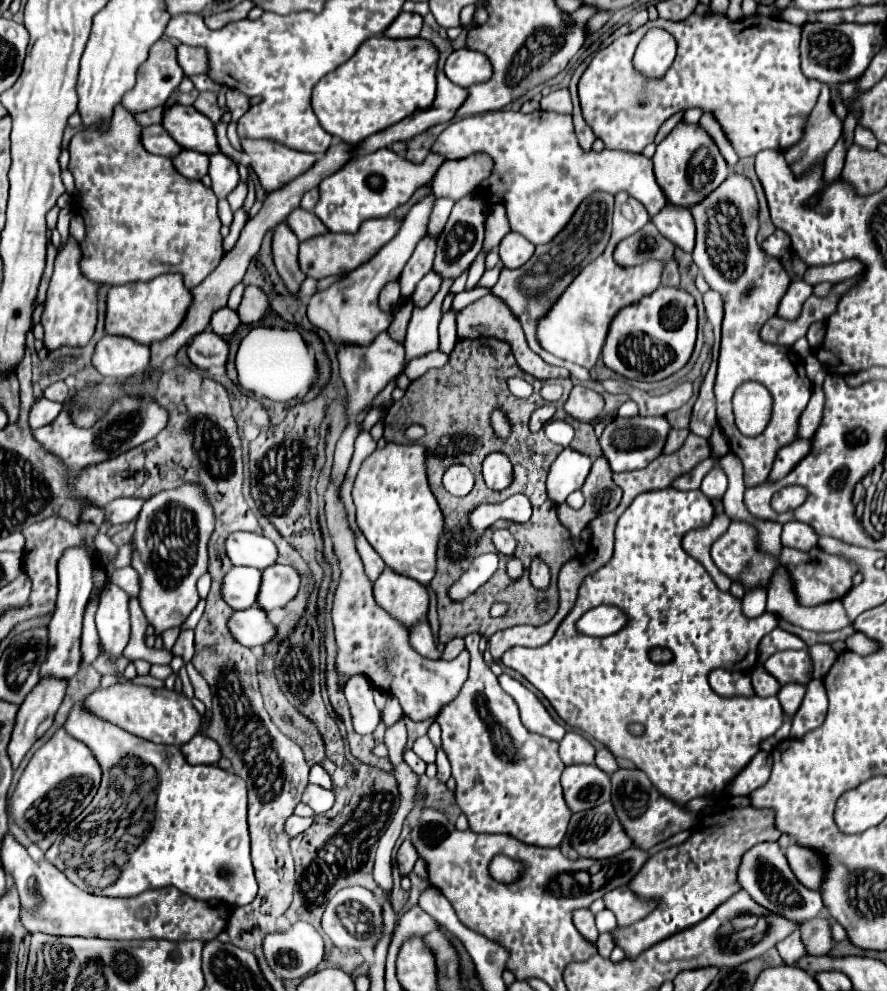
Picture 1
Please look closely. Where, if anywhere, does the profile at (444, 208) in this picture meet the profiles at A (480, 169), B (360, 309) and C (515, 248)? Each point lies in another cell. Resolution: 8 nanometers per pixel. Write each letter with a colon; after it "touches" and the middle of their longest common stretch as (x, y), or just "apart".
A: touches (447, 197)
B: touches (428, 217)
C: apart

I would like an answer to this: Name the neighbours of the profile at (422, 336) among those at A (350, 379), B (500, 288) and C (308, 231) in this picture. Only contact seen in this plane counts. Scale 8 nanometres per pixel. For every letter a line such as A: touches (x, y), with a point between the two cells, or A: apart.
A: touches (405, 352)
B: apart
C: apart

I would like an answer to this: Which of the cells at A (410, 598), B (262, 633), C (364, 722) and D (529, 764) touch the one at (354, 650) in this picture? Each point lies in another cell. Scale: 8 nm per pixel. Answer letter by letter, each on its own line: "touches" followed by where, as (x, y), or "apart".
A: touches (402, 623)
B: apart
C: touches (363, 678)
D: touches (462, 684)

